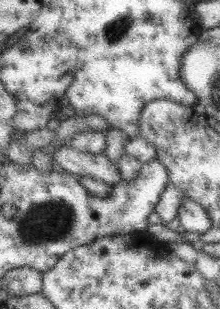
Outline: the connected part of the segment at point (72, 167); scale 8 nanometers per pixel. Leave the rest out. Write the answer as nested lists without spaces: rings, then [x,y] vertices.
[[[62,145],[55,149],[53,163],[58,169],[77,176],[100,179],[111,186],[123,182],[118,164],[112,163],[105,154],[83,153],[83,151],[75,151],[69,145]]]

